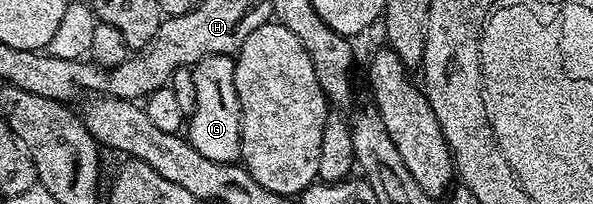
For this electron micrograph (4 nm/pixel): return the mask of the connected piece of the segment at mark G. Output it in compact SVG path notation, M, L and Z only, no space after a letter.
M234 56L203 57L191 70L195 81L195 109L187 119L189 144L210 161L237 163L241 158L241 106L239 93L235 93Z

